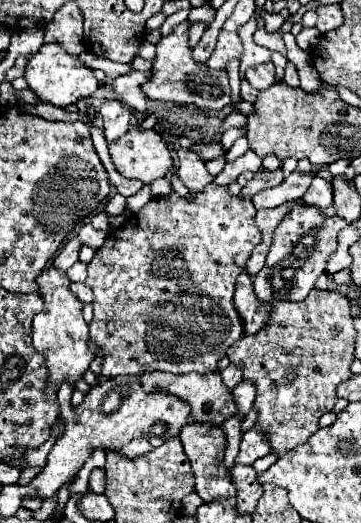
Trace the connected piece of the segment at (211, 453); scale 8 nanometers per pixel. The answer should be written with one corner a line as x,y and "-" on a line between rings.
194,422
194,424
182,428
180,438
182,438
182,444
184,444
186,456
192,464
194,478
196,478
196,494
204,502
210,502
218,496
228,498
228,496
236,494
230,470
222,464
224,462
224,450
226,450
226,436
224,436
222,428
216,426
216,424
208,424
208,422

